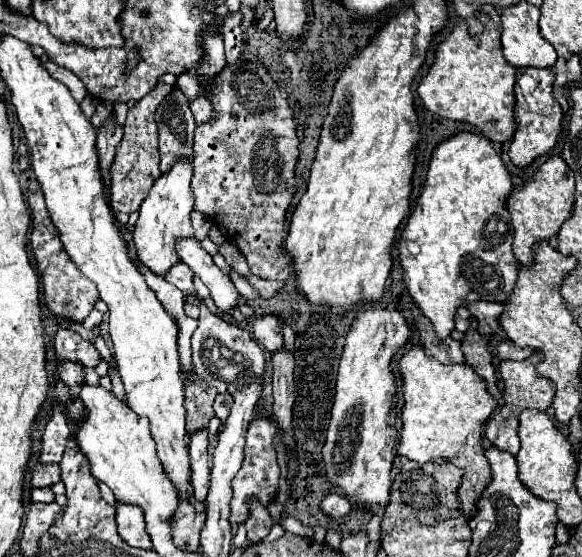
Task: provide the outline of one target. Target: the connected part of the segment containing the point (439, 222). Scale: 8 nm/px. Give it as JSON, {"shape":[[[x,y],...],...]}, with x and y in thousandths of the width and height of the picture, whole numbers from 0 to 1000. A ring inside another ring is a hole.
{"shape":[[[789,235],[747,260],[727,343],[716,354],[713,375],[706,379],[706,390],[689,415],[682,451],[692,487],[692,515],[723,555],[723,562],[741,576],[751,605],[758,609],[771,605],[778,594],[778,566],[789,548],[823,537],[868,544],[871,530],[885,515],[888,465],[878,451],[881,415],[875,382],[868,379],[878,339],[881,329],[875,307],[868,303],[844,253],[837,253],[830,242]]]}

